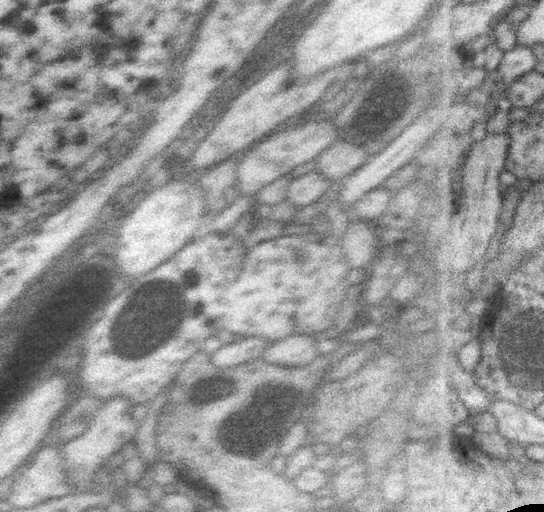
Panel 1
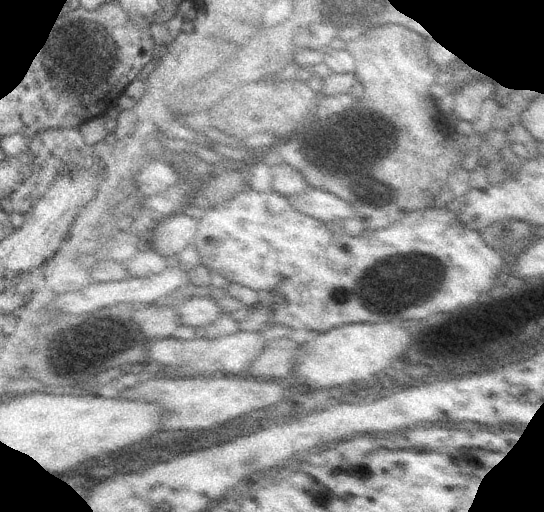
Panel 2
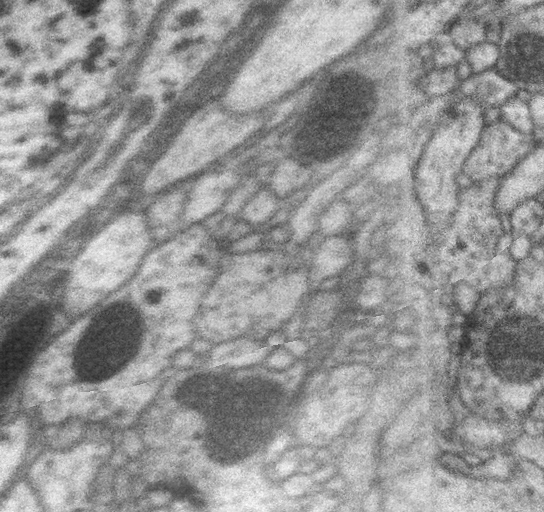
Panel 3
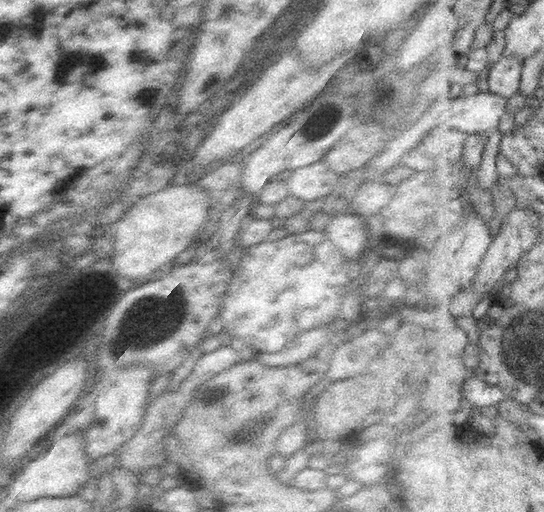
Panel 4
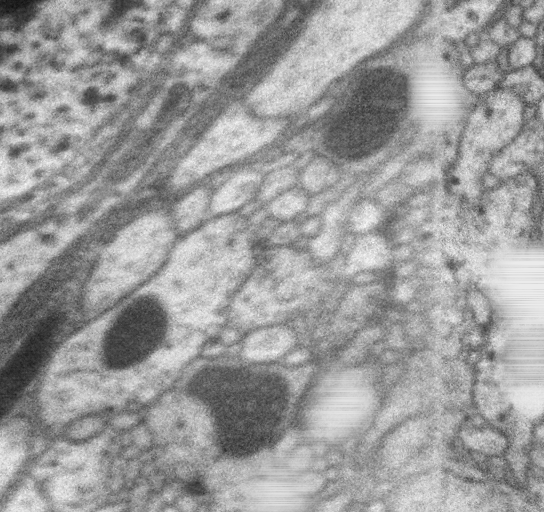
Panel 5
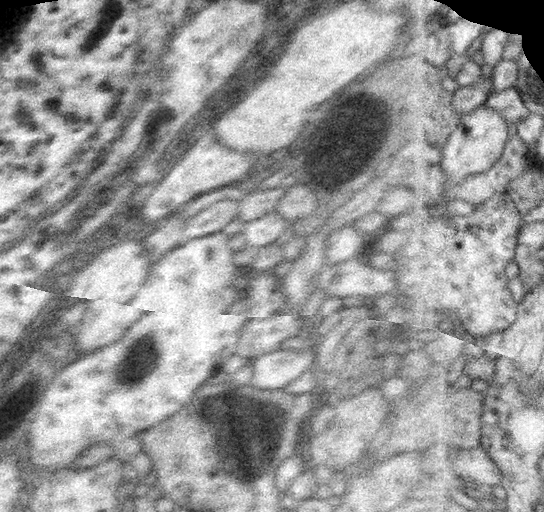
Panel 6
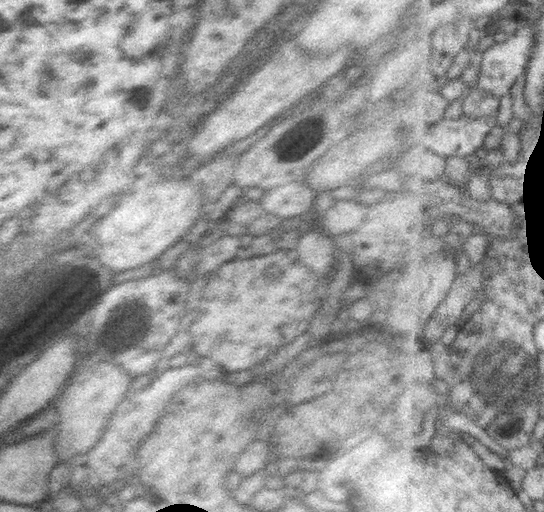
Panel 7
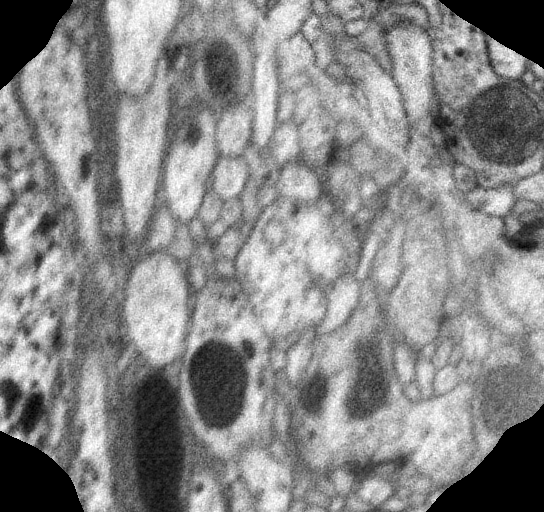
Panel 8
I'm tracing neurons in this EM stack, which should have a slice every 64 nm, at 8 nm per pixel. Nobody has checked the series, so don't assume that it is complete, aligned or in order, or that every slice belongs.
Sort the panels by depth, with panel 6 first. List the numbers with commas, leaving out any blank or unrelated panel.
6, 5, 3, 2, 1, 8, 4, 7

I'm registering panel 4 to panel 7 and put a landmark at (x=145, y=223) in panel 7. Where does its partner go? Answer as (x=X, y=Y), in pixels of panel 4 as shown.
(x=162, y=224)

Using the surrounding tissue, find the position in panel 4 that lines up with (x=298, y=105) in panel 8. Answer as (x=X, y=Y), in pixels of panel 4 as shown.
(x=408, y=184)

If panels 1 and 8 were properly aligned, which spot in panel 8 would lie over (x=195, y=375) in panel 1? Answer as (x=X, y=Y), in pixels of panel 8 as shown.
(x=290, y=391)

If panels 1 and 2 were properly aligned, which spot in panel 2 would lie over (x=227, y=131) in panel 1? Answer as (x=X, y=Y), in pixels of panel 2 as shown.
(x=232, y=403)

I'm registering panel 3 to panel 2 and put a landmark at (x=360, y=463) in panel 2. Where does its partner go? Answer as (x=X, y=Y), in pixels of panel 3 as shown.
(x=46, y=166)

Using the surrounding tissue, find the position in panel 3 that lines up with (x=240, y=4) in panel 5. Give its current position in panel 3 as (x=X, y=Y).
(x=202, y=12)

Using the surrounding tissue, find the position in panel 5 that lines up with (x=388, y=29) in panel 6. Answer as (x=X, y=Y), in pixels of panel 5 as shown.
(x=407, y=4)

